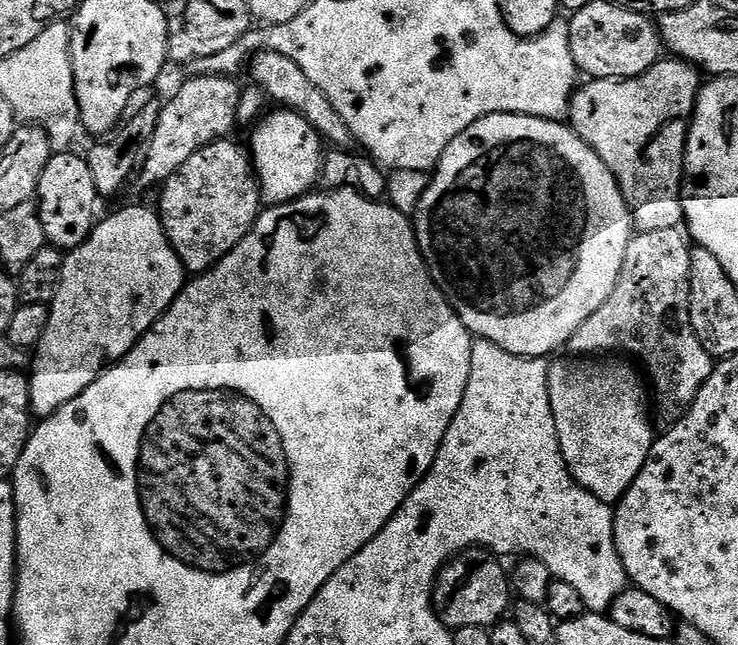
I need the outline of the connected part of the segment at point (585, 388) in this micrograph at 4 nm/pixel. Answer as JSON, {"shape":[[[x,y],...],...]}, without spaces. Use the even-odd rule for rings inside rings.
{"shape":[[[553,359],[548,366],[548,393],[562,458],[576,483],[581,484],[590,494],[594,494],[594,498],[598,498],[603,504],[615,506],[624,497],[626,490],[630,490],[642,466],[646,466],[646,458],[652,449],[654,431],[652,432],[650,396],[646,391],[645,381],[644,384],[640,381],[641,373],[636,373],[627,359],[568,359],[572,360]]]}

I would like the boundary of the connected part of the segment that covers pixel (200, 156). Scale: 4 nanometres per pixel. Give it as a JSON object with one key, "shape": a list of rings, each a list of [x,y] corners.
{"shape":[[[228,138],[215,140],[210,146],[198,150],[198,154],[190,154],[190,158],[186,158],[186,162],[182,162],[177,172],[162,185],[164,193],[160,196],[158,215],[164,223],[164,233],[185,269],[192,274],[207,272],[222,258],[226,258],[226,254],[230,254],[230,250],[234,250],[234,246],[238,246],[238,242],[246,238],[262,211],[260,185],[254,175],[254,165],[249,153],[245,149],[243,152],[232,142]]]}

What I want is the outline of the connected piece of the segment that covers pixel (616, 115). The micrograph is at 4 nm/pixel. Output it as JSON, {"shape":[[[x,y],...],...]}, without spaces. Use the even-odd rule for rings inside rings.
{"shape":[[[661,58],[661,59],[659,59],[659,60],[657,60],[657,62],[656,62],[656,64],[655,64],[655,65],[654,65],[654,67],[652,67],[652,68],[651,68],[651,69],[650,69],[650,70],[646,70],[646,71],[645,71],[645,72],[644,72],[644,73],[643,73],[643,74],[642,74],[642,75],[641,75],[641,76],[635,76],[635,77],[634,77],[634,78],[630,78],[630,79],[629,79],[629,80],[597,80],[597,79],[595,79],[595,78],[592,78],[592,79],[589,79],[589,80],[588,80],[588,81],[587,81],[587,82],[584,82],[584,83],[588,83],[588,84],[584,84],[584,83],[581,83],[581,84],[580,84],[580,85],[579,85],[579,87],[577,87],[577,89],[576,89],[576,91],[575,91],[575,92],[573,92],[573,94],[572,94],[572,103],[571,103],[571,105],[570,105],[570,127],[571,127],[571,129],[572,129],[572,131],[574,131],[574,132],[577,132],[577,133],[578,133],[578,134],[579,134],[579,136],[580,136],[580,137],[581,137],[581,138],[582,138],[582,139],[584,139],[584,141],[586,141],[586,143],[587,143],[587,144],[588,144],[588,145],[590,145],[590,147],[592,147],[592,149],[593,149],[593,150],[594,150],[594,154],[598,154],[598,158],[602,158],[602,162],[603,162],[603,163],[604,163],[604,165],[606,165],[606,166],[607,166],[607,168],[608,168],[608,169],[609,169],[609,170],[610,170],[610,174],[611,174],[611,175],[612,175],[612,176],[613,176],[613,177],[614,177],[614,178],[615,178],[615,180],[616,180],[616,183],[617,183],[617,184],[619,184],[619,186],[620,186],[620,192],[621,192],[621,194],[622,194],[622,195],[623,195],[623,196],[624,196],[624,201],[625,201],[625,202],[626,202],[626,206],[627,206],[627,207],[628,207],[628,212],[629,212],[629,214],[630,214],[630,215],[632,215],[632,226],[633,226],[633,229],[635,229],[635,231],[636,231],[636,232],[649,232],[649,231],[650,231],[650,230],[670,230],[670,229],[671,229],[671,228],[679,228],[679,227],[681,227],[681,225],[683,225],[683,224],[684,224],[684,207],[683,207],[683,206],[681,206],[681,205],[680,205],[680,197],[681,197],[681,195],[682,195],[682,185],[683,185],[683,183],[684,183],[684,145],[685,145],[685,143],[686,143],[686,136],[685,136],[685,132],[686,132],[686,128],[685,128],[685,125],[683,125],[683,126],[682,126],[682,125],[680,125],[680,124],[672,124],[672,123],[674,123],[674,122],[675,122],[675,120],[678,120],[678,119],[680,119],[680,118],[684,118],[684,119],[687,119],[687,118],[688,118],[688,117],[689,117],[689,116],[690,116],[690,115],[691,115],[691,114],[692,114],[692,113],[693,113],[693,112],[695,112],[695,111],[696,111],[696,97],[697,97],[697,96],[699,96],[699,95],[700,95],[700,90],[701,90],[701,87],[702,87],[702,79],[701,79],[701,80],[700,80],[700,77],[702,77],[702,76],[701,76],[701,73],[700,73],[700,72],[699,72],[699,71],[697,71],[697,69],[696,69],[696,68],[695,68],[695,67],[693,67],[693,65],[692,65],[692,64],[690,64],[690,63],[688,63],[688,61],[687,61],[687,60],[683,60],[683,59],[676,59],[676,58],[669,58],[669,59],[670,59],[670,60],[667,60],[667,58]],[[666,124],[672,124],[672,125],[670,125],[670,126],[669,126],[669,128],[668,128],[668,148],[652,148],[652,138],[653,138],[653,137],[654,137],[654,136],[655,136],[655,135],[656,135],[656,134],[657,134],[657,132],[658,132],[658,130],[659,130],[659,129],[660,129],[660,128],[661,128],[661,127],[662,127],[662,126],[664,126],[664,125],[666,125]]]}

